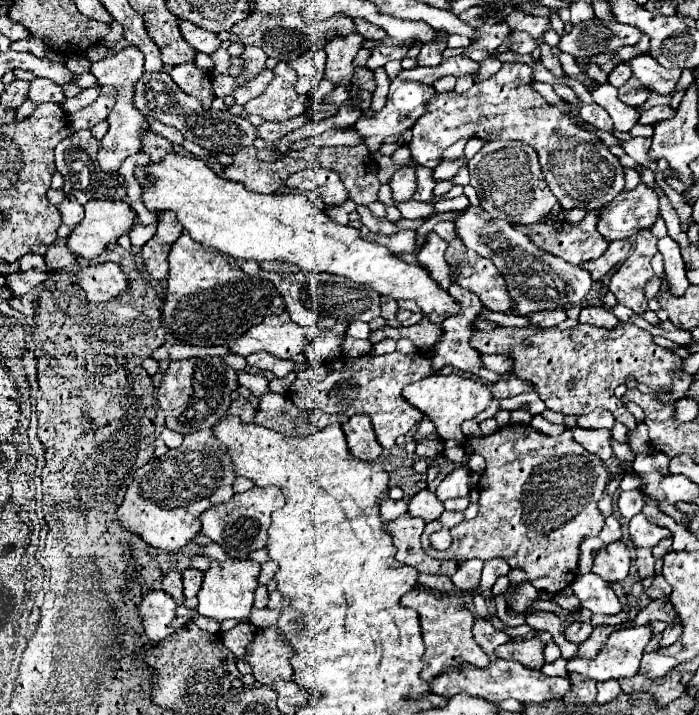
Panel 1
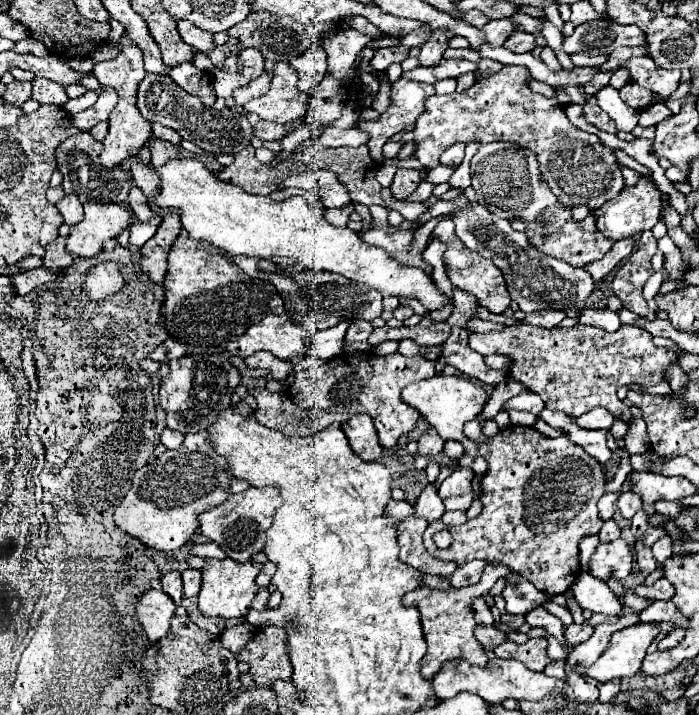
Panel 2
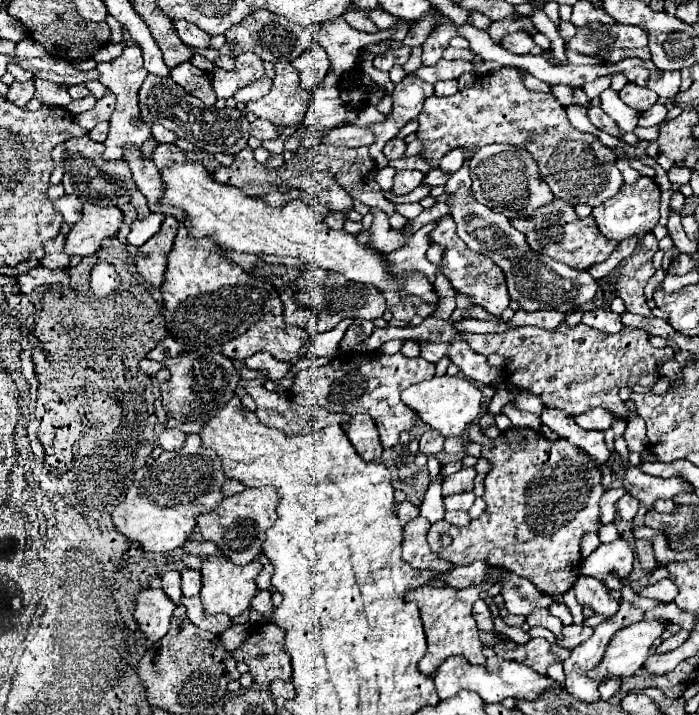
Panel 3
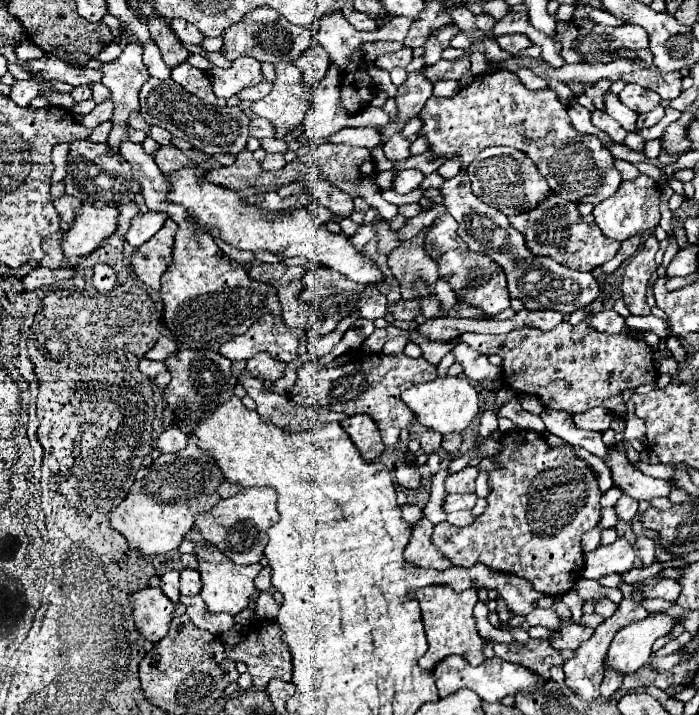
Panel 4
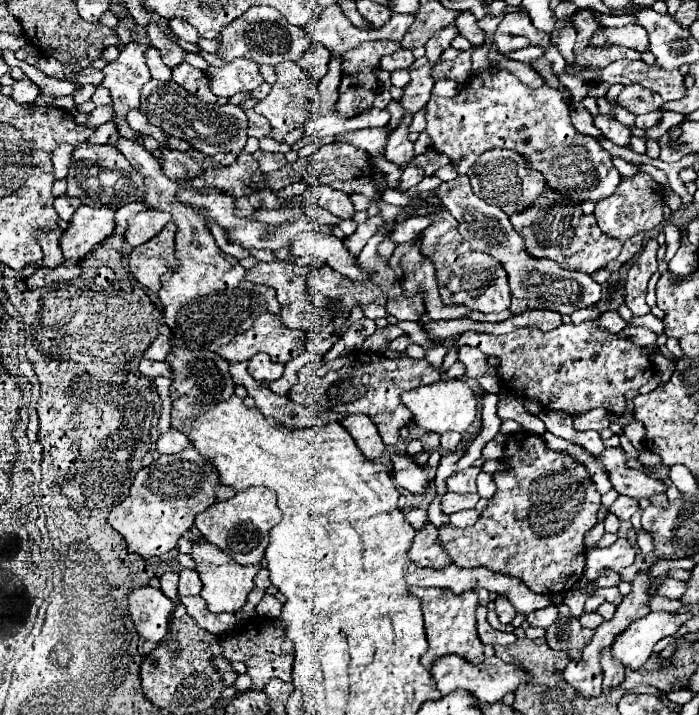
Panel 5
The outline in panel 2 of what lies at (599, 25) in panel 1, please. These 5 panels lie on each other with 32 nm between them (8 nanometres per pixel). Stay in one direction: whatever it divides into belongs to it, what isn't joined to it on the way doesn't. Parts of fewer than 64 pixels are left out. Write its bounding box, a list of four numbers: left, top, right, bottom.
[562,20,644,54]

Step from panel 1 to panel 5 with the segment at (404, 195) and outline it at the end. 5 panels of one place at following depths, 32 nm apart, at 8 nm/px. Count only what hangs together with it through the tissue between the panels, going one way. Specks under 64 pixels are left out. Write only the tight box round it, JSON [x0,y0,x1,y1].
[398,166,424,192]

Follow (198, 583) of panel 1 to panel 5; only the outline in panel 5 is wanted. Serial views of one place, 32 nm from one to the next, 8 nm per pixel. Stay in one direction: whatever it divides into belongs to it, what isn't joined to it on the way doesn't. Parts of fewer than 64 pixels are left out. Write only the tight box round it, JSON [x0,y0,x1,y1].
[178,570,202,596]

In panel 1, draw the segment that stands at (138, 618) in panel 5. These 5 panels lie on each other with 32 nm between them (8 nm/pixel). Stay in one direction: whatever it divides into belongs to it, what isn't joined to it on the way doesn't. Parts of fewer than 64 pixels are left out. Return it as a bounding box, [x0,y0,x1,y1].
[140,590,176,642]

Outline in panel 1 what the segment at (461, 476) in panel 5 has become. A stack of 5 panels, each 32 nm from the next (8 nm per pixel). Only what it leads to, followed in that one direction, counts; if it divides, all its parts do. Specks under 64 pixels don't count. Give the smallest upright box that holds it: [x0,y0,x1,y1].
[436,468,470,502]

